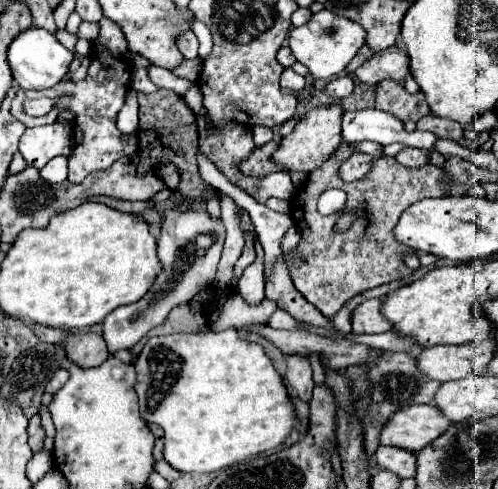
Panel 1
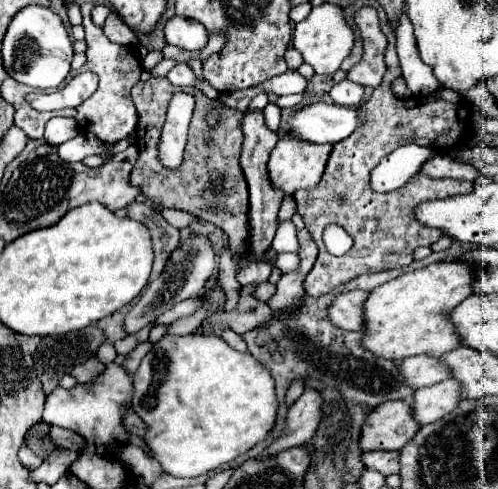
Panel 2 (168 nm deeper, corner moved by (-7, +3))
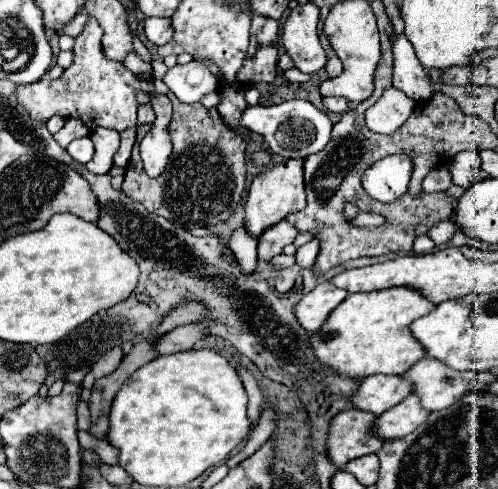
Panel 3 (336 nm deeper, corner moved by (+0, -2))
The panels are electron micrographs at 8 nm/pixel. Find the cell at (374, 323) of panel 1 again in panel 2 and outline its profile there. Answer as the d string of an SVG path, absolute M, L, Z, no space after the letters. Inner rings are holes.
M350 291L338 295L328 309L330 321L348 331L362 331L364 329L364 303L368 299L366 291Z

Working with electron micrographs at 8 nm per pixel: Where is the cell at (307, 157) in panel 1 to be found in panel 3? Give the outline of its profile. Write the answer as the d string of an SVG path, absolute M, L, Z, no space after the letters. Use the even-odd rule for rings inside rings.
M285 160L259 172L249 188L245 204L245 228L251 236L259 238L267 228L285 220L287 214L305 208L305 184L303 184L303 160Z

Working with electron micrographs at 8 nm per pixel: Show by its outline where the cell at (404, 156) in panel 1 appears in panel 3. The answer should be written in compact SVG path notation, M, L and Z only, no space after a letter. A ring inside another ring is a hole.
M437 166L433 168L427 178L423 180L423 190L425 192L445 192L451 186L451 174L445 166Z

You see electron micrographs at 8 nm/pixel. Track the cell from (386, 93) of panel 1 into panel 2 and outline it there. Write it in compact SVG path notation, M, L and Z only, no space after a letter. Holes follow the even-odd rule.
M376 5L378 17L380 17L380 29L388 39L386 49L386 75L382 79L382 85L374 89L372 99L362 105L364 123L348 137L342 139L332 147L326 171L316 187L312 191L298 191L294 193L296 211L302 215L306 229L310 231L312 239L316 241L320 255L312 267L312 271L304 279L304 291L308 295L326 295L332 289L336 289L342 283L348 283L350 279L364 275L364 273L380 273L388 269L400 269L410 265L414 249L426 245L430 247L440 239L440 231L422 227L414 217L412 209L428 199L444 199L450 195L462 195L470 193L474 189L472 181L460 181L460 179L430 179L428 175L414 175L404 187L390 191L390 193L376 193L370 187L370 173L380 163L380 159L388 153L392 153L396 147L406 143L418 143L428 145L434 149L440 149L442 145L458 145L464 131L466 121L466 103L460 103L462 97L450 89L442 89L442 113L440 113L440 93L432 95L416 95L408 99L398 99L390 91L390 83L394 77L398 77L400 63L394 47L394 29L386 21L386 13L380 5ZM458 105L458 111L456 111ZM344 195L344 203L338 201L338 197ZM330 223L342 225L354 239L352 249L342 255L334 257L324 249L322 243L322 231Z

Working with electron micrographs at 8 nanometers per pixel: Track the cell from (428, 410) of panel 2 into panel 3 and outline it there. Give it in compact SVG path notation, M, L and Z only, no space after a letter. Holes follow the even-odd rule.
M409 394L405 400L401 400L399 404L395 404L393 408L389 408L387 412L375 418L371 426L371 434L381 440L395 440L395 438L407 436L419 424L423 424L427 414L429 412L421 408L417 396Z

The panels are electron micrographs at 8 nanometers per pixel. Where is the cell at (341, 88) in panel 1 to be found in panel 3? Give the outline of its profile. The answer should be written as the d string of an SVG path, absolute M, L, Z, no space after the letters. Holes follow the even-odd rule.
M331 96L331 98L323 98L323 106L329 110L329 112L337 112L337 114L343 114L347 112L349 108L349 102L345 98L337 98L337 96Z

